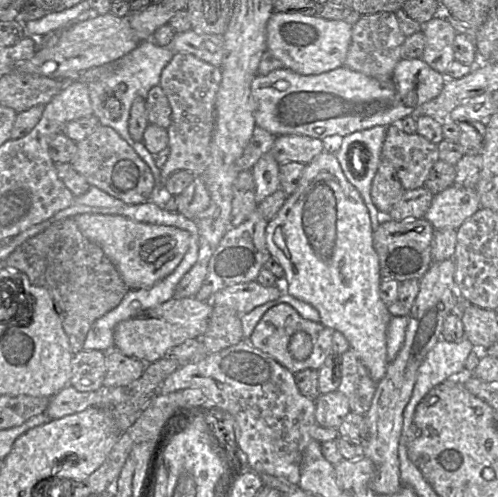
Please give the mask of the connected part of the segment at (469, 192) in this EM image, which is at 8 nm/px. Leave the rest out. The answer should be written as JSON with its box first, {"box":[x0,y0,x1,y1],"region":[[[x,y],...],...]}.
{"box":[425,184,480,230],"region":[[[453,184],[433,196],[425,218],[435,230],[457,229],[480,209],[480,200],[475,187]]]}

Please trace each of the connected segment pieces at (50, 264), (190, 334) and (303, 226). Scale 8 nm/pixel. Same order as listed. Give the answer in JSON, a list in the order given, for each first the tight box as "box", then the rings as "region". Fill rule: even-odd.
[{"box":[4,218,129,355],"region":[[[73,218],[57,221],[27,239],[4,263],[26,274],[33,285],[49,291],[74,355],[83,350],[94,321],[114,309],[129,290],[114,264],[97,244],[82,235]]]},{"box":[114,296,212,364],"region":[[[194,296],[172,298],[119,322],[114,328],[114,347],[124,355],[135,357],[146,364],[156,362],[166,357],[171,348],[188,339],[200,338],[207,329],[212,308],[211,302],[197,300]]]},{"box":[265,147,392,383],"region":[[[330,147],[305,165],[296,191],[287,197],[281,209],[277,212],[274,218],[267,223],[265,236],[268,254],[277,258],[284,269],[284,280],[279,280],[283,285],[284,292],[298,300],[312,305],[319,312],[320,323],[322,325],[342,333],[348,340],[350,348],[355,351],[360,361],[366,367],[371,379],[375,383],[378,383],[384,377],[389,364],[387,361],[386,332],[392,316],[388,311],[387,305],[380,297],[380,283],[382,278],[380,274],[379,258],[373,247],[373,233],[374,230],[371,226],[370,215],[360,193],[345,177],[332,147]]]}]

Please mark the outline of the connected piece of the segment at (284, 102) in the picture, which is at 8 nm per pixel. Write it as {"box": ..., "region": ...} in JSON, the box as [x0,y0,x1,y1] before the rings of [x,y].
{"box":[251,58,447,143],"region":[[[402,58],[395,66],[393,81],[394,89],[388,89],[375,78],[345,66],[318,75],[301,75],[287,68],[274,70],[265,76],[256,75],[251,83],[255,123],[275,136],[305,135],[325,143],[336,143],[356,131],[378,125],[388,127],[398,124],[406,116],[412,115],[417,107],[436,98],[447,78],[420,58]]]}

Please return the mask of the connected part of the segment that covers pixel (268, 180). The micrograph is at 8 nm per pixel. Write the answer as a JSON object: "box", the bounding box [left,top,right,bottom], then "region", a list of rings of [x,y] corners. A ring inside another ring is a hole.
{"box":[251,152,280,204],"region":[[[269,152],[263,154],[252,167],[251,172],[255,181],[255,201],[257,204],[280,189],[279,167],[280,164]]]}

